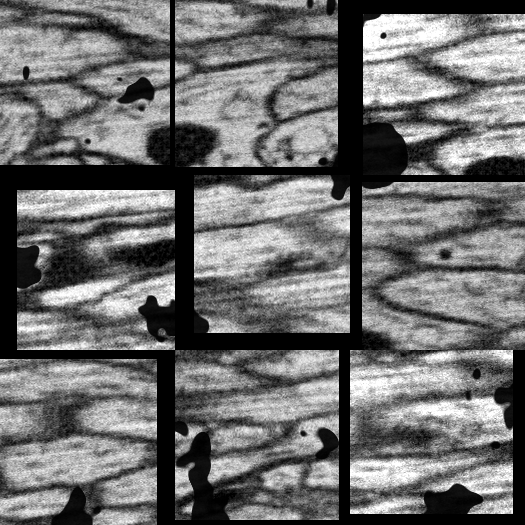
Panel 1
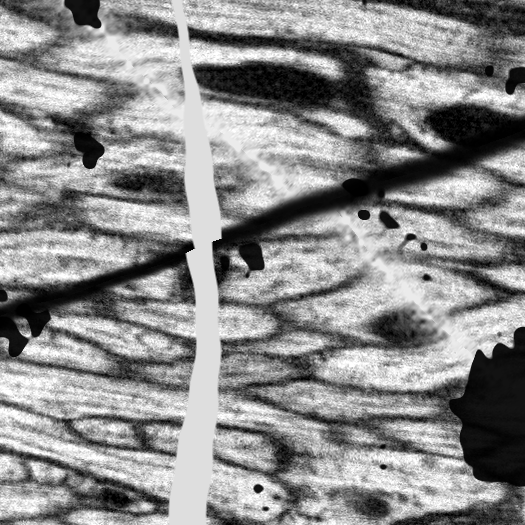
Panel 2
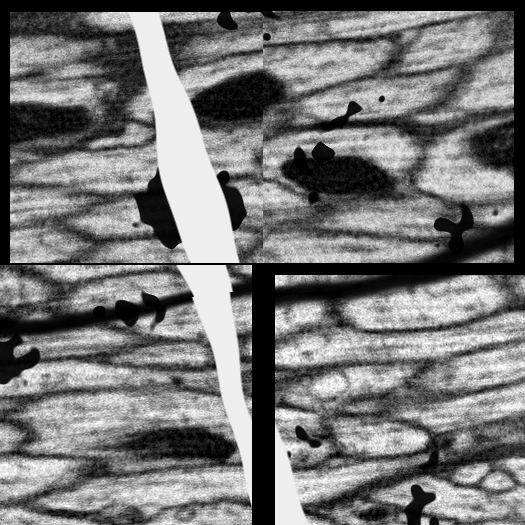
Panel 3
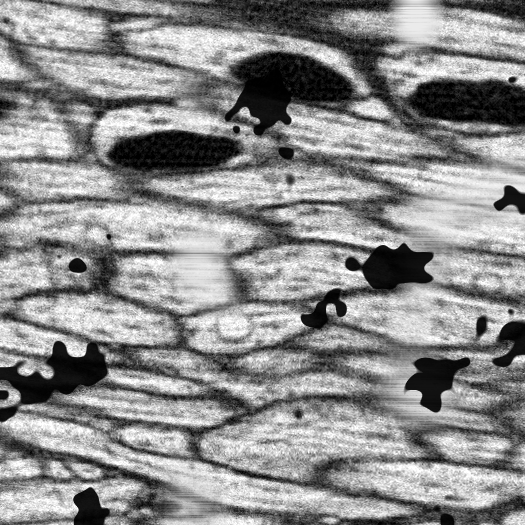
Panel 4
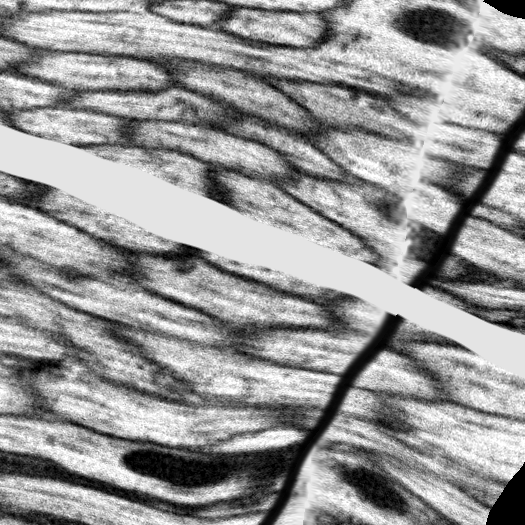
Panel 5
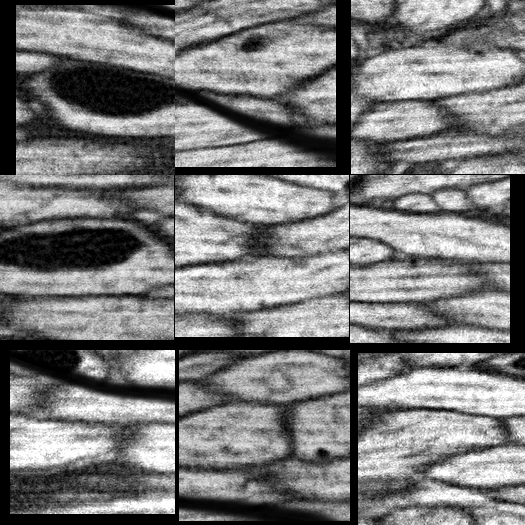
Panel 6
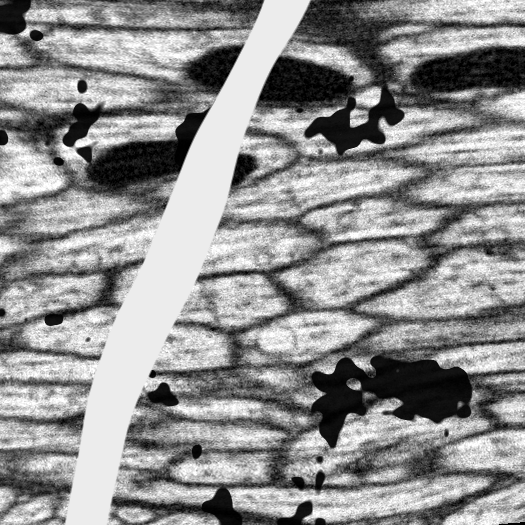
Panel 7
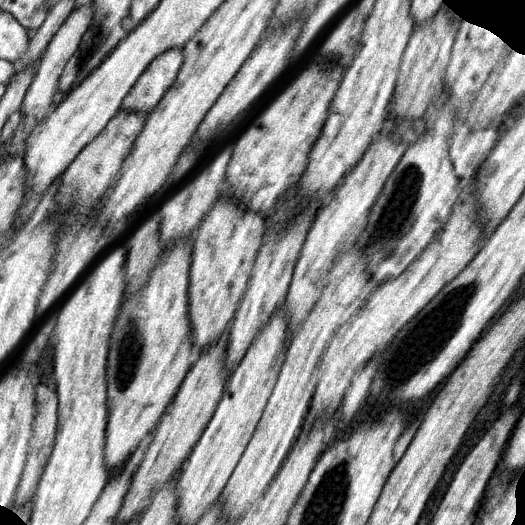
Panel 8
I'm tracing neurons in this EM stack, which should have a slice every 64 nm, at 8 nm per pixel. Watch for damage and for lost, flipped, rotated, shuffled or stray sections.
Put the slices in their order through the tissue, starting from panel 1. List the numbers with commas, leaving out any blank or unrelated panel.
1, 5, 2, 8, 6, 4, 7, 3

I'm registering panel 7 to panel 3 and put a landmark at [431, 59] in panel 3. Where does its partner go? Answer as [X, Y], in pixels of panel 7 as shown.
[10, 56]

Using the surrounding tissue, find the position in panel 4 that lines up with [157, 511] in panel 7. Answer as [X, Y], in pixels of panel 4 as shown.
[110, 470]

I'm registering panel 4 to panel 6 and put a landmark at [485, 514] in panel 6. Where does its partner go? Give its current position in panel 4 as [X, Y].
[206, 370]

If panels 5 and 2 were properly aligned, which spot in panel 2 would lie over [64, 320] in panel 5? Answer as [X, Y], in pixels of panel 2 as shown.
[78, 179]

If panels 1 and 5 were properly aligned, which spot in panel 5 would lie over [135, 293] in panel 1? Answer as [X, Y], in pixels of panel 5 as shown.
[183, 433]

